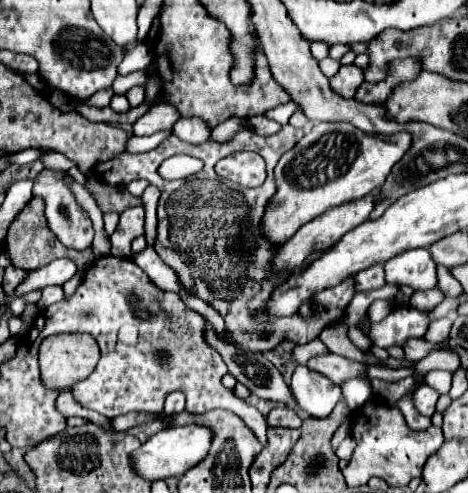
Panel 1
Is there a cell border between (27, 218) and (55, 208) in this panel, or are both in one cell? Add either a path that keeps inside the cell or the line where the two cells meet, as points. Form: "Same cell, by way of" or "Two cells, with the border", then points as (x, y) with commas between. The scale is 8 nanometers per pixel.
Two cells, with the border (33, 198), (43, 199), (47, 226), (64, 247), (78, 251), (91, 248)

